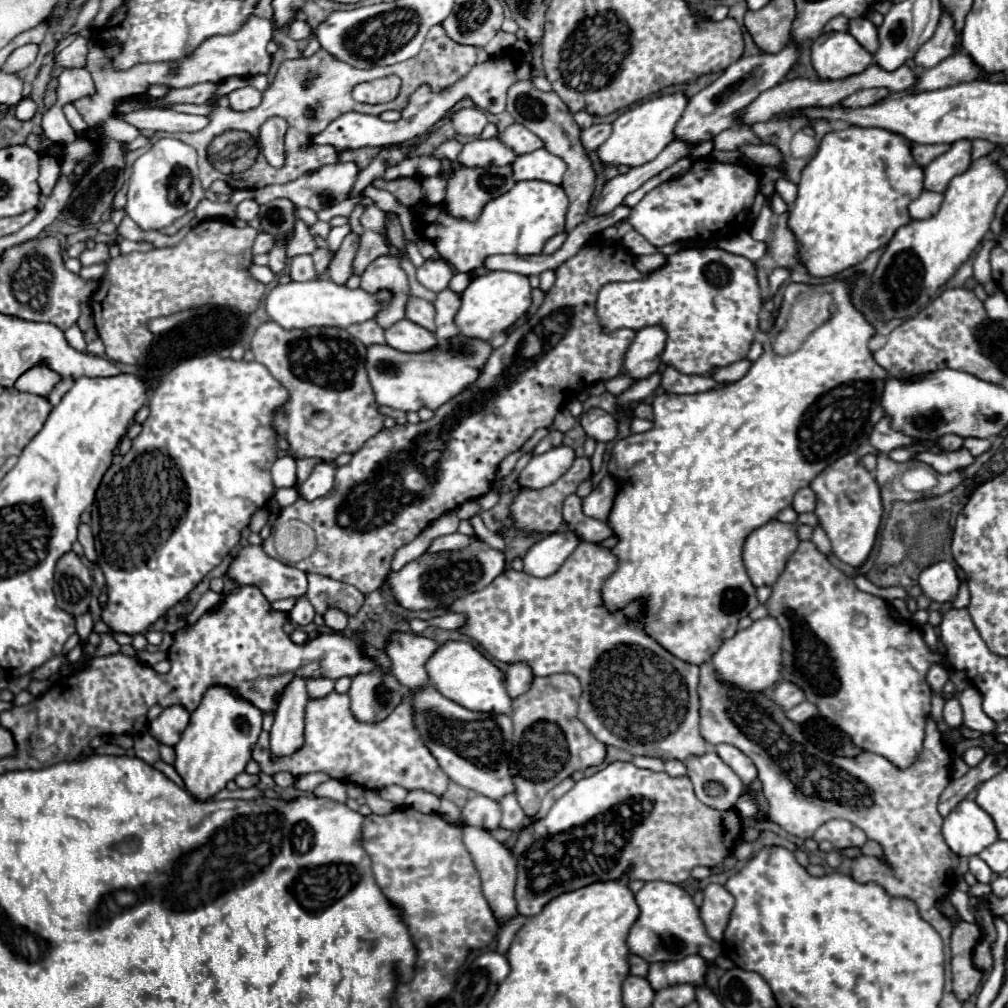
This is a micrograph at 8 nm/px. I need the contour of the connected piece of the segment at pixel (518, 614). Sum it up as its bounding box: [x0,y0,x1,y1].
[450,541,708,761]

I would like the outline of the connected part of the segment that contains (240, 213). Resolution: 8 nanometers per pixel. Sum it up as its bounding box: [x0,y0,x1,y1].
[236,199,260,221]

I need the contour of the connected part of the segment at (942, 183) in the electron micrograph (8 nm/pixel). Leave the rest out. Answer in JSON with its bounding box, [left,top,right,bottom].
[924,141,972,193]

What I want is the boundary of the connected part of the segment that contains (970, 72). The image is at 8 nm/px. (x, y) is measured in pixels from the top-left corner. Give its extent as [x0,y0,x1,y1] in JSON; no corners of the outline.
[912,51,988,91]

